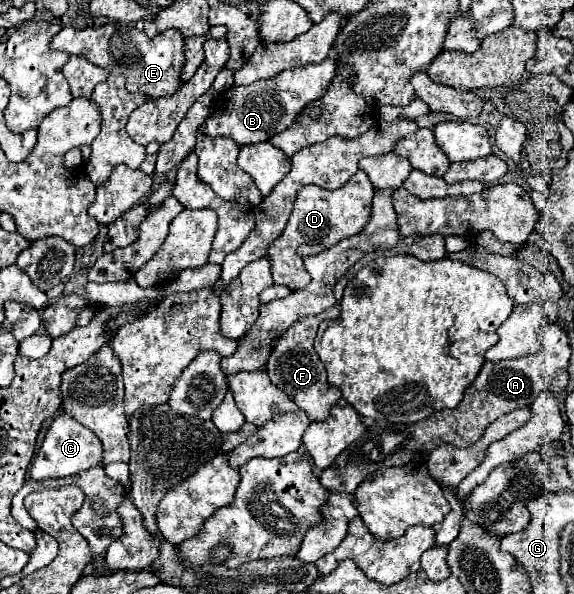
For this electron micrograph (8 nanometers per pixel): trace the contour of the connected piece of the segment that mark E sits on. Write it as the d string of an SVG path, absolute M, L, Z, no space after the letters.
M104 24L98 28L62 28L50 42L52 50L82 56L92 64L104 68L108 74L124 76L128 92L142 92L154 100L174 96L182 86L184 70L184 36L174 28L148 38L144 32L130 30L130 24Z

